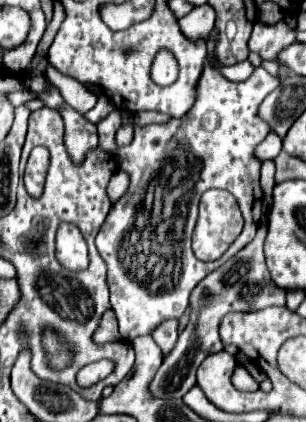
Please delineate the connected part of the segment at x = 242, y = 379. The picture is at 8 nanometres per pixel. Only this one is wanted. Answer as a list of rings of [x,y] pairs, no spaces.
[[[238,364],[236,370],[234,370],[234,376],[232,376],[232,382],[238,390],[258,390],[259,383],[254,380],[254,376],[242,366]]]

